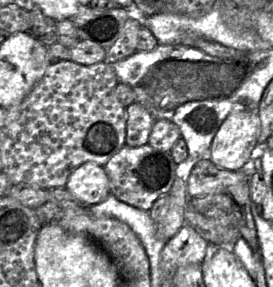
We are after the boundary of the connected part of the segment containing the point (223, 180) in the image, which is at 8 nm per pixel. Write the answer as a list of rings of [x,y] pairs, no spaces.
[[[209,158],[199,160],[187,181],[189,198],[218,194],[241,181],[248,181],[243,171],[229,171],[217,167]]]

